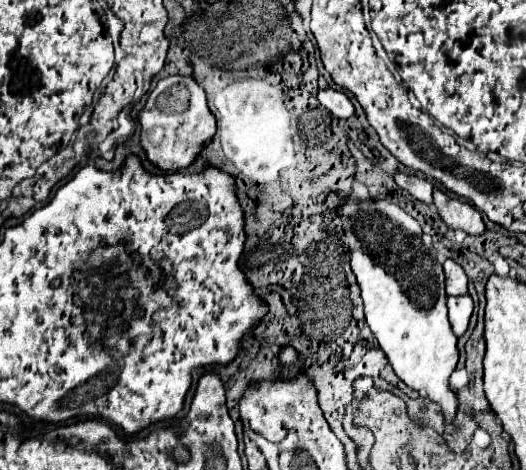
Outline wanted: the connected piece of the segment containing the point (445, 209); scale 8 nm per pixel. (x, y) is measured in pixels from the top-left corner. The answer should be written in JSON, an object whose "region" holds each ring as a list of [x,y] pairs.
{"region":[[[439,188],[433,190],[433,202],[439,210],[443,222],[453,230],[463,230],[469,236],[479,236],[485,232],[485,224],[481,220],[481,212],[475,210],[467,202],[459,202],[457,198],[447,198]]]}

